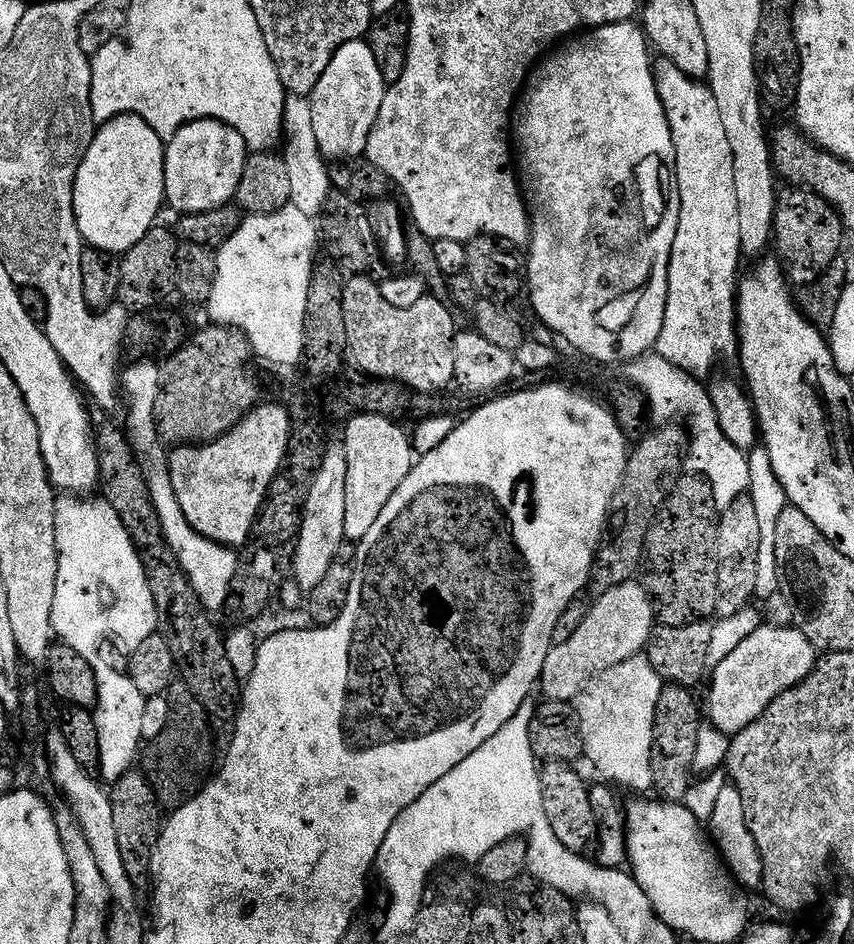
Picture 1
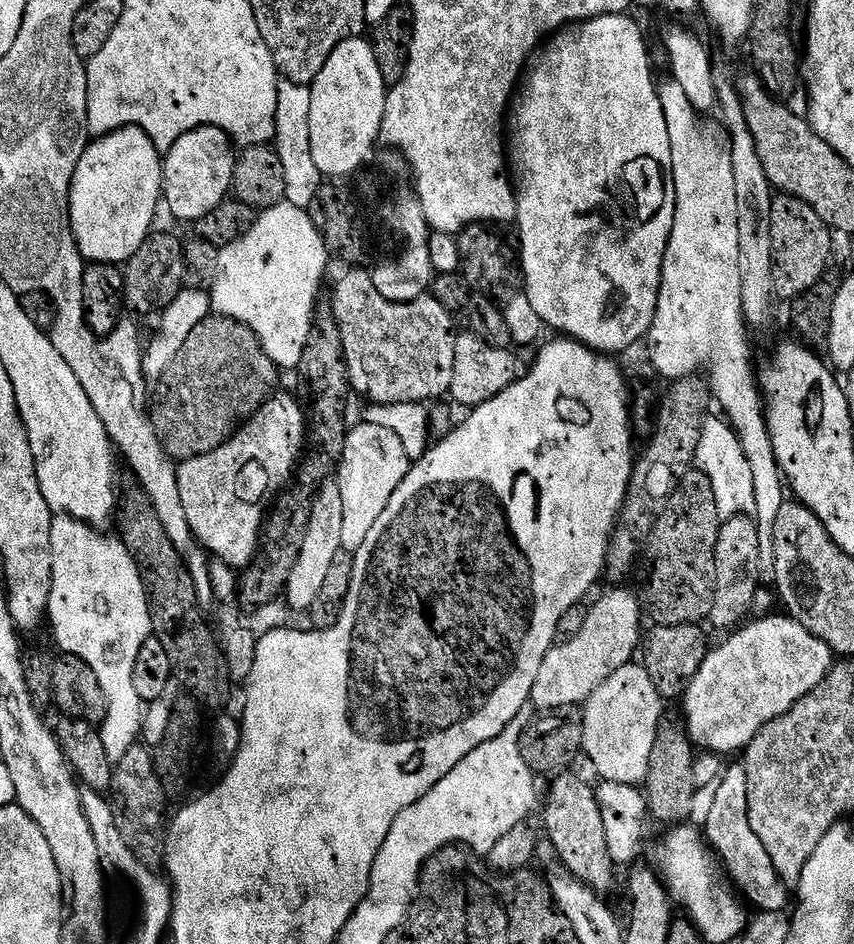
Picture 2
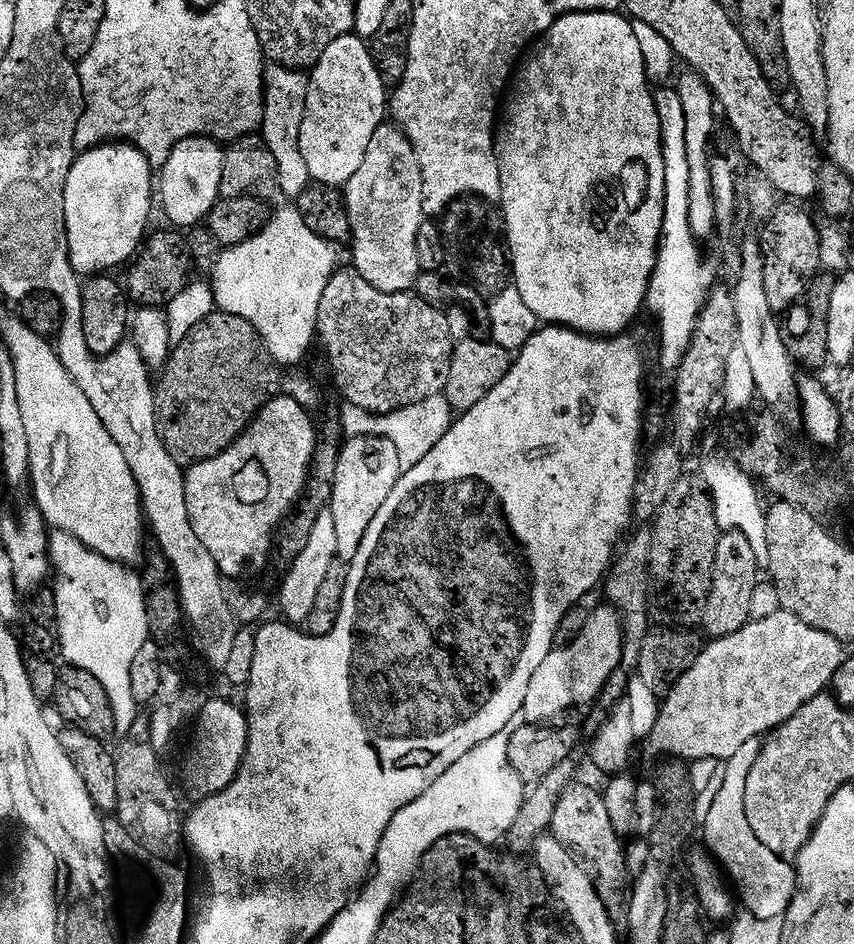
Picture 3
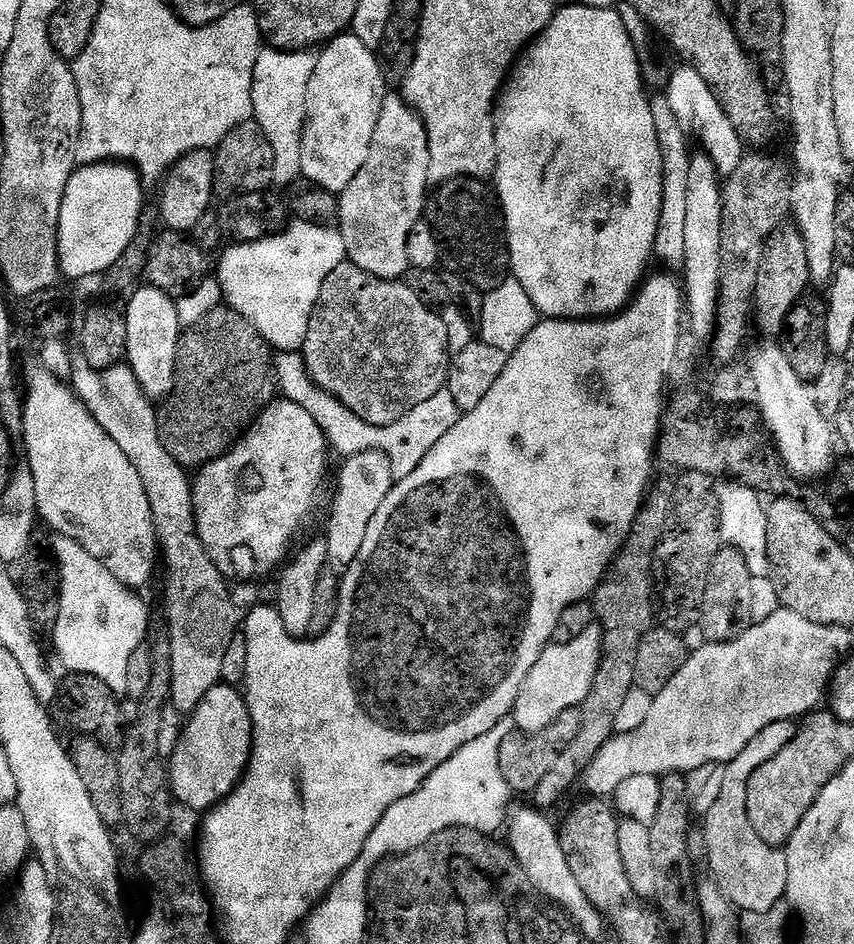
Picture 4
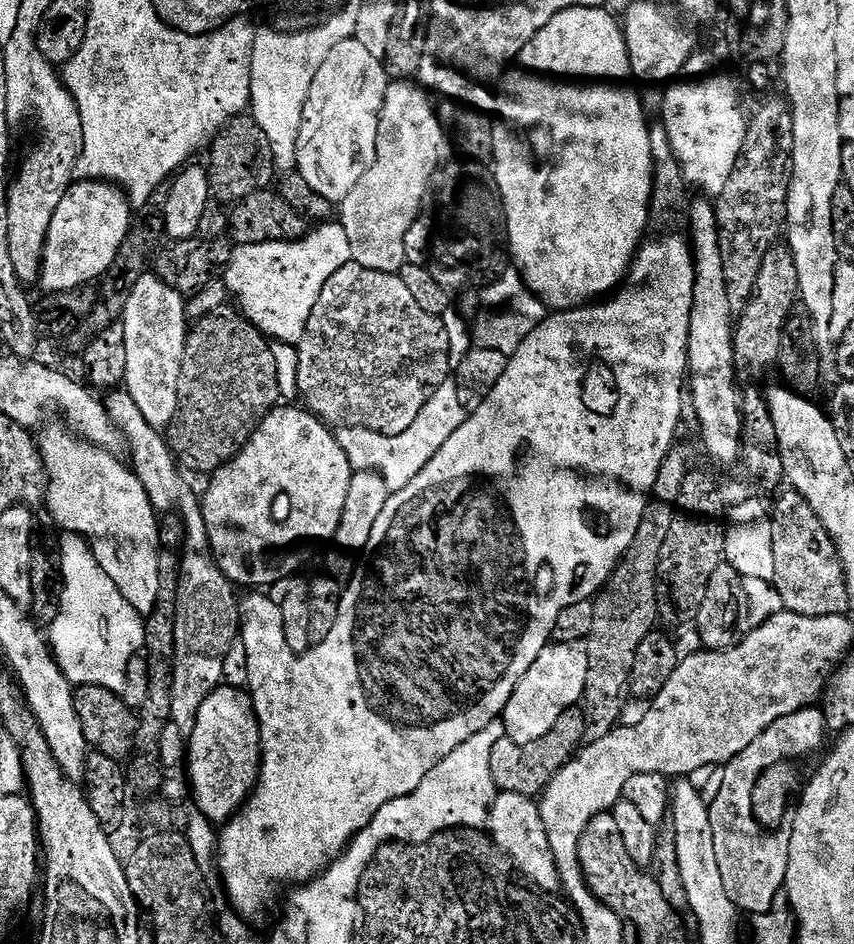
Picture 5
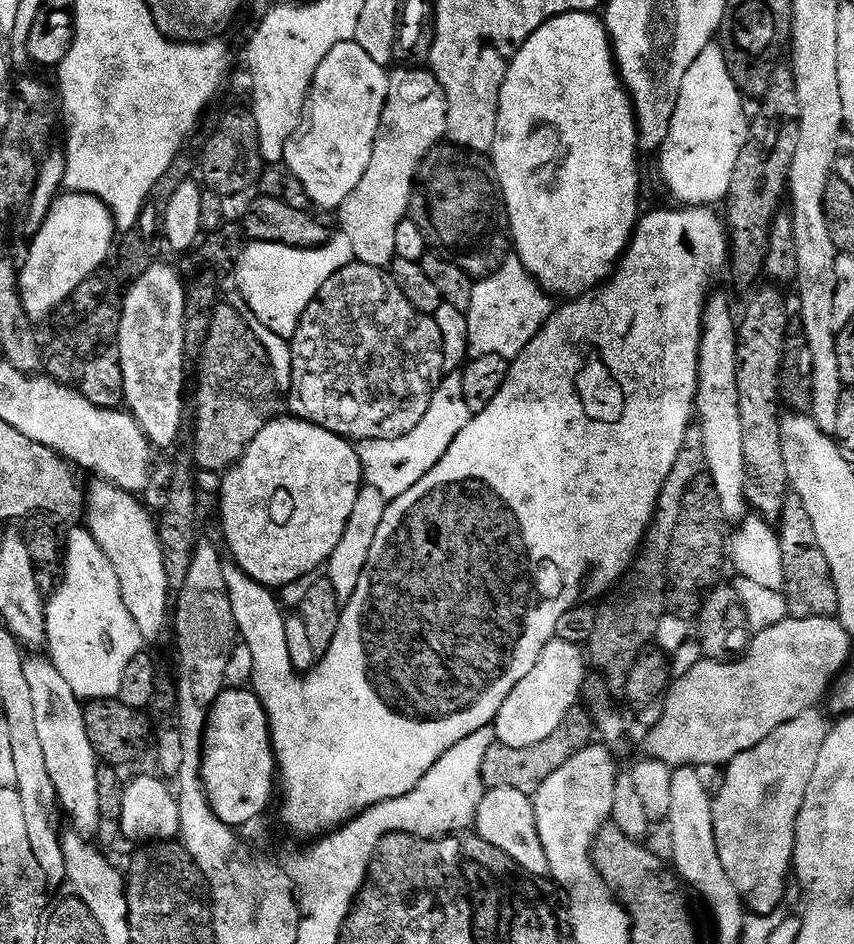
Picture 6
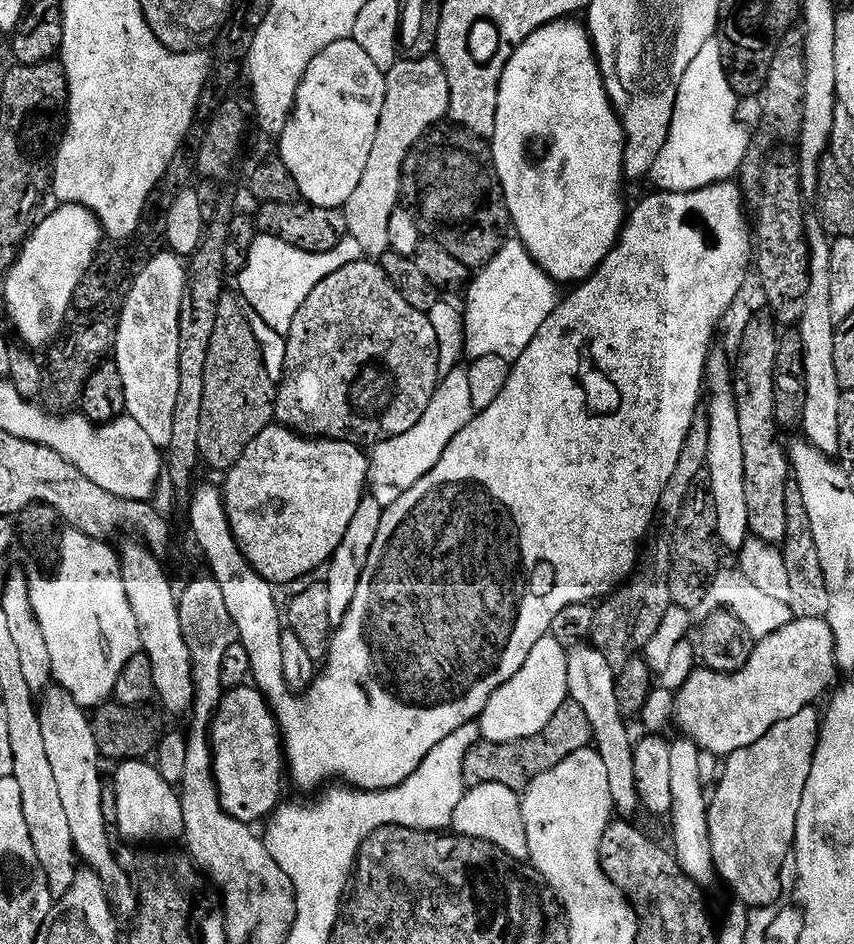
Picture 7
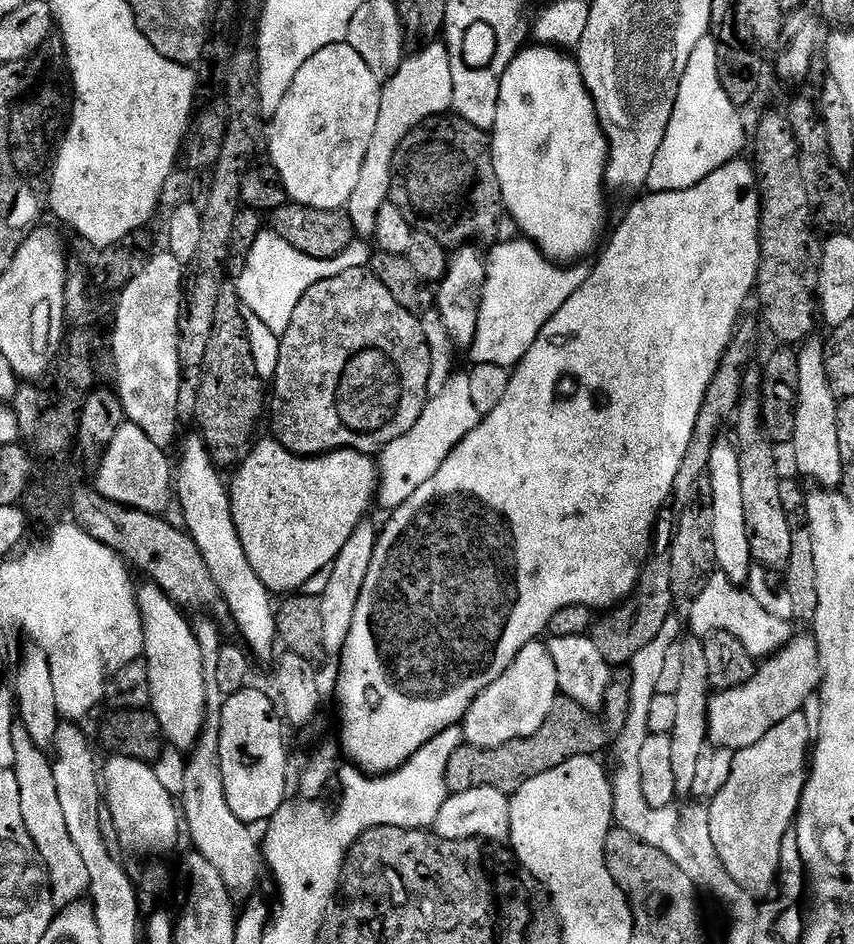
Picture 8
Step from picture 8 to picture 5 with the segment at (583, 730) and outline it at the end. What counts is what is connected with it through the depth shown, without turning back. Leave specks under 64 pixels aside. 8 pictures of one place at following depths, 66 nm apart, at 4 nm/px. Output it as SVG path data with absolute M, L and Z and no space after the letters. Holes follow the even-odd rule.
M567 715L558 718L550 730L538 742L526 742L525 744L516 744L507 738L500 740L494 746L490 754L490 774L494 778L497 789L500 792L513 792L523 796L539 797L547 788L560 769L576 755L578 743L572 736L568 736L568 723L570 722Z

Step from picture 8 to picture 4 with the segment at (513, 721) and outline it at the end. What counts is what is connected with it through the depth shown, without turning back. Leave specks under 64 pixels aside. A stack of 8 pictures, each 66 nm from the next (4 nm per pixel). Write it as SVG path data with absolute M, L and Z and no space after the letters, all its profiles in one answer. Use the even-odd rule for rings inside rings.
M596 626L574 638L574 642L549 644L538 662L534 662L534 670L526 674L526 682L522 682L522 690L512 708L511 716L516 719L517 729L524 734L541 732L559 716L571 713L571 708L572 711L579 709L586 694L590 694L590 686L594 686L594 678L600 669L600 658L603 655L604 634Z

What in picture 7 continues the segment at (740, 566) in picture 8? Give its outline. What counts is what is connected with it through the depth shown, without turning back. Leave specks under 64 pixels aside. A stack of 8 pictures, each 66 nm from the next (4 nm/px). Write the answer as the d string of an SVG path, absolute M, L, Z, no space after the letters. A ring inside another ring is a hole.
M713 350L708 353L708 365L704 367L706 377L706 415L710 422L710 454L706 480L709 480L714 506L718 510L718 534L725 549L739 550L750 539L748 515L746 514L746 482L742 462L742 434L738 431L738 406L734 364L724 352Z

